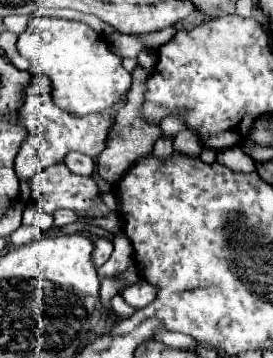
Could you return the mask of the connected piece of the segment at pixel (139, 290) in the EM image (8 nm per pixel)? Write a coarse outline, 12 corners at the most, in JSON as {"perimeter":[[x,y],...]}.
{"perimeter":[[144,281],[122,293],[128,305],[142,309],[156,299],[158,287]]}

